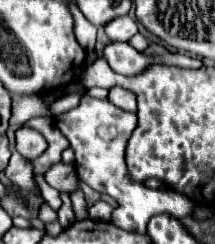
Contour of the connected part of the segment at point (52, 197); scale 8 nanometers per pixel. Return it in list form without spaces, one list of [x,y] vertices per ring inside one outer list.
[[[36,174],[36,184],[42,192],[42,198],[50,204],[52,210],[58,210],[62,206],[62,200],[60,200],[60,192],[56,192],[56,188],[52,188],[46,180],[44,180],[44,174]]]

